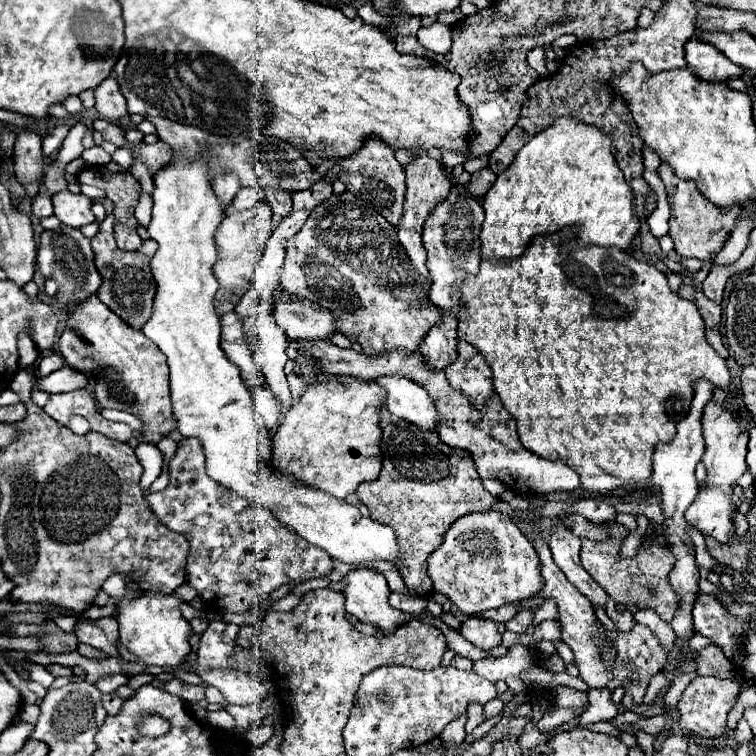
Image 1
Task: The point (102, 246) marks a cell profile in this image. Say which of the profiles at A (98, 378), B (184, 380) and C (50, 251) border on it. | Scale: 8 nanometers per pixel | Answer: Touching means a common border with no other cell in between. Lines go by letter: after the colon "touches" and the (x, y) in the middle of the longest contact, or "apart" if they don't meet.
A: touches (116, 314)
B: touches (154, 280)
C: touches (95, 266)

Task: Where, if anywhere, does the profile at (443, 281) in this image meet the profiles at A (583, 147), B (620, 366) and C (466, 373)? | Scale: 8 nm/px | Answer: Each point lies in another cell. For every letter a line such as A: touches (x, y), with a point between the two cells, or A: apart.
A: touches (481, 227)
B: touches (461, 284)
C: apart

